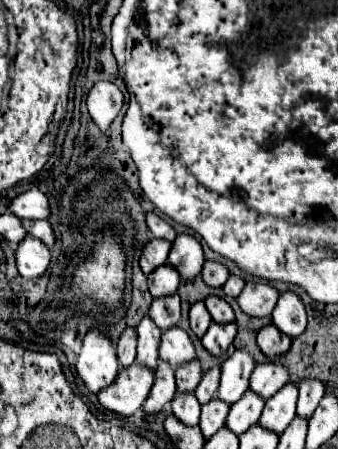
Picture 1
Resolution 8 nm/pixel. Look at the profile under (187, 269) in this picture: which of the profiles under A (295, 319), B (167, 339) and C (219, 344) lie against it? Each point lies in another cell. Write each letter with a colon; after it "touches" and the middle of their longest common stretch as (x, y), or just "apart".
A: apart
B: apart
C: apart

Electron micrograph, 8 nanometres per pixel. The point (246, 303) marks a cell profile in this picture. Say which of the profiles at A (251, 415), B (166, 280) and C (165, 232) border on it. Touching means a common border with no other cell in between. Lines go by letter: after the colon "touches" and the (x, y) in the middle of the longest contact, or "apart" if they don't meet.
A: apart
B: apart
C: apart

